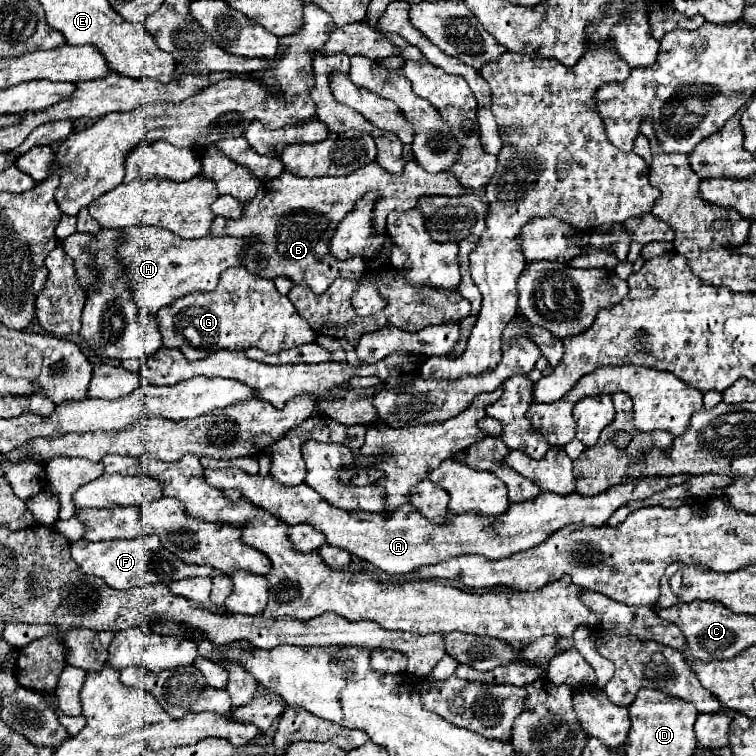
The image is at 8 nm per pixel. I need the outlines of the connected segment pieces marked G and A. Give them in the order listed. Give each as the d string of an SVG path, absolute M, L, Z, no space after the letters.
M236 266L220 276L216 290L186 294L156 312L162 334L162 344L180 348L188 360L200 360L216 350L244 350L258 348L264 352L282 352L316 340L316 332L300 318L292 302L282 296L274 282L248 274L246 268Z
M226 468L226 470L206 470L204 478L210 486L218 490L240 490L242 496L246 496L256 506L268 510L288 526L294 524L310 524L318 528L326 540L332 546L338 546L342 550L348 550L356 554L362 560L372 562L376 568L388 572L388 574L408 574L418 566L424 564L436 564L454 556L462 554L482 554L490 560L508 558L510 554L528 550L540 542L544 542L554 530L566 526L566 524L584 524L584 526L604 526L606 520L626 502L650 498L652 494L668 488L678 486L680 482L686 482L692 474L678 474L678 476L660 476L660 478L636 478L632 482L622 482L616 486L610 486L608 490L596 494L596 496L582 496L582 494L552 494L542 492L532 502L522 504L510 504L506 514L498 518L484 518L476 516L474 512L464 514L450 514L446 522L436 524L428 522L412 504L400 506L396 512L390 514L388 520L384 520L384 514L376 512L364 512L364 510L342 510L332 504L328 504L324 498L320 498L310 486L298 484L298 486L284 486L276 478L260 478L246 474L238 468Z

